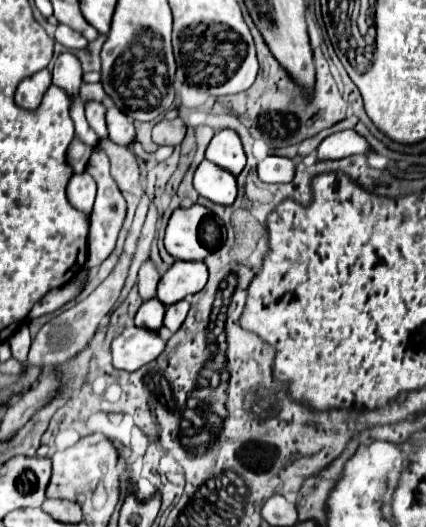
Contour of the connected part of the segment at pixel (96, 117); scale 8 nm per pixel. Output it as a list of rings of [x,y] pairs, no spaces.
[[[98,102],[86,104],[86,120],[88,120],[90,128],[100,136],[100,140],[108,140],[108,130],[106,130],[104,114],[106,114],[106,108],[102,104],[98,104]]]

